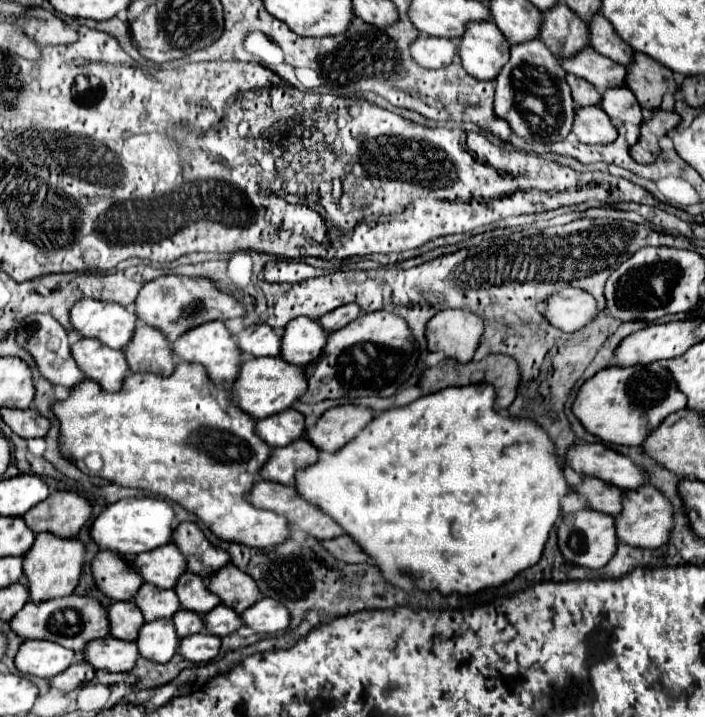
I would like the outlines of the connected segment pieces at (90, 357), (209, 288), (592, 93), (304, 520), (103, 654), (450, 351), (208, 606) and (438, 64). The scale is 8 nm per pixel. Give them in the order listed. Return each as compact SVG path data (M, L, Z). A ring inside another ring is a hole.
M79 339L71 345L71 353L83 373L111 393L119 391L131 373L123 349L111 349L99 339Z
M163 275L143 285L139 297L135 299L137 315L147 325L165 333L165 337L175 343L187 331L209 323L209 321L225 321L243 317L243 305L229 293L219 291L215 281L209 277L185 277L185 275Z
M567 73L567 83L571 87L571 95L577 105L599 105L599 91L589 81Z
M259 479L257 485L253 485L247 499L257 509L269 509L269 511L275 511L275 513L287 517L289 525L299 527L305 533L309 533L321 541L335 539L341 533L345 533L343 527L339 523L335 523L327 513L323 513L319 507L305 501L295 491L295 487Z
M107 637L107 641L91 641L91 649L83 655L95 669L109 673L127 673L137 665L139 651L135 641L121 641Z
M445 309L427 323L425 335L429 351L443 351L457 361L471 361L483 337L483 329L485 323L479 315L463 309Z
M191 571L183 573L183 577L179 577L179 581L175 585L175 593L177 593L183 609L191 609L191 611L203 613L203 615L221 603L219 597L209 591L207 579L203 579L201 575L195 575Z
M419 35L409 49L417 65L425 69L441 69L449 65L457 55L457 45L451 39L439 39L429 35Z

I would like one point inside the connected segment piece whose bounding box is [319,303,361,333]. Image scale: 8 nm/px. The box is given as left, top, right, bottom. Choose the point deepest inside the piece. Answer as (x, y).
(337, 319)

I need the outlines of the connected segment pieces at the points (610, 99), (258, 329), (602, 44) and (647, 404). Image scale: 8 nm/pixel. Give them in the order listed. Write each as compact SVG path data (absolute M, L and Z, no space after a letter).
M609 87L603 91L601 107L609 117L619 119L621 123L635 123L643 121L643 111L635 101L635 95L627 87Z
M251 325L237 335L237 341L247 357L277 357L281 353L281 337L269 325Z
M595 13L591 17L591 21L587 23L587 27L589 27L589 45L595 51L599 51L601 55L605 55L621 65L631 63L633 49L619 39L619 35L613 31L611 23L603 15Z
M655 361L633 367L605 367L593 375L577 393L573 413L583 427L605 443L615 445L643 445L647 435L655 431L663 419L687 407L687 397L679 391L677 381L665 367Z

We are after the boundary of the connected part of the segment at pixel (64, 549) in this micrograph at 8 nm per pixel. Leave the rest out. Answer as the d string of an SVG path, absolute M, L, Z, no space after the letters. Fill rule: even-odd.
M39 533L35 539L35 545L31 547L31 553L25 555L25 577L27 587L31 593L31 601L49 601L55 597L65 597L75 591L79 585L83 563L85 563L87 547L79 539L65 539L55 533Z

